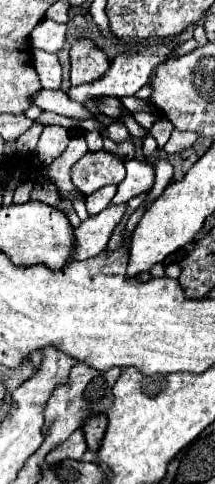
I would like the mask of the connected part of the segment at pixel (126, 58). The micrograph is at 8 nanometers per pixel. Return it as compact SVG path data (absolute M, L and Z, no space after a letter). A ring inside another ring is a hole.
M157 45L157 47L133 47L129 49L127 53L119 53L113 61L111 61L111 69L103 75L103 79L99 81L93 81L93 83L87 83L87 85L79 85L79 87L71 87L67 91L67 95L75 101L81 101L85 103L87 99L93 99L93 97L101 97L101 95L117 95L117 97L125 97L125 95L135 95L143 85L147 85L149 81L149 73L151 69L161 63L169 53L171 53L173 47L169 45Z

